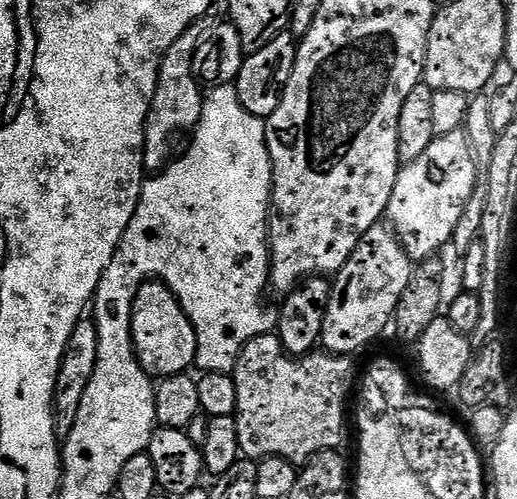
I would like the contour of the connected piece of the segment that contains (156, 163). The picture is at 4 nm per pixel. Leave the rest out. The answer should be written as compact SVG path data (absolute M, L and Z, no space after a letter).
M175 53L164 58L160 71L160 86L156 88L148 112L148 121L144 124L144 167L148 171L160 171L169 164L168 140L171 139L172 133L178 132L179 129L191 130L200 120L201 86L193 74L191 60Z

